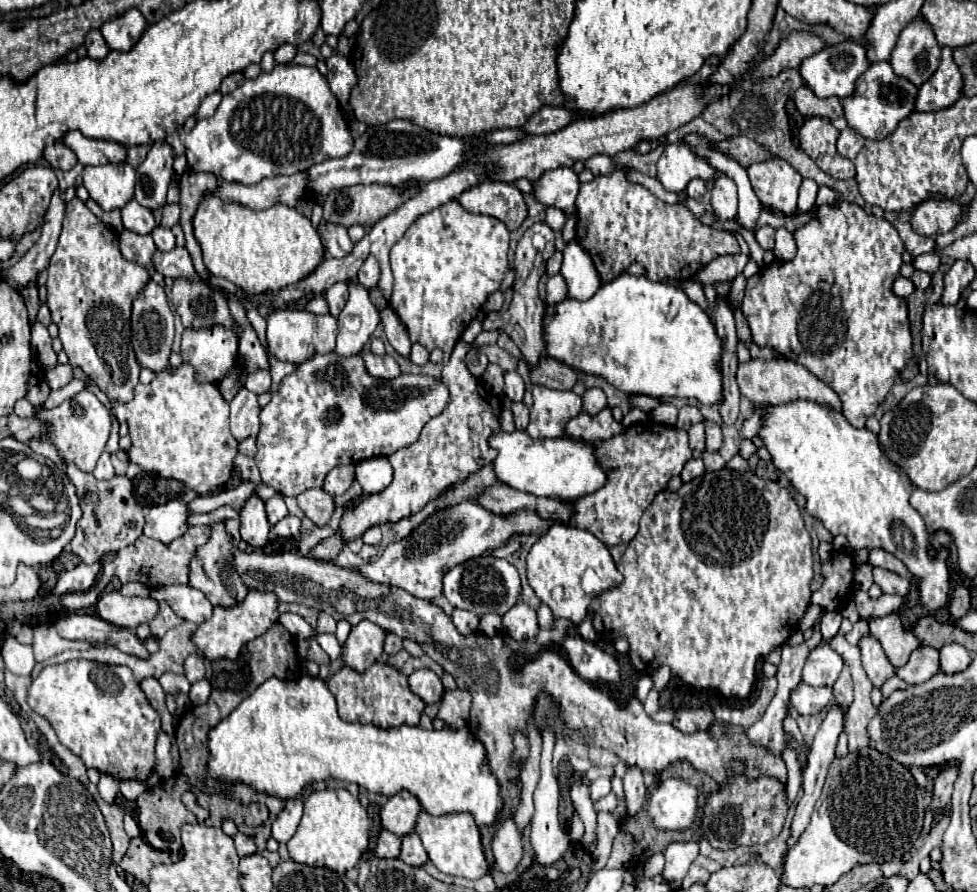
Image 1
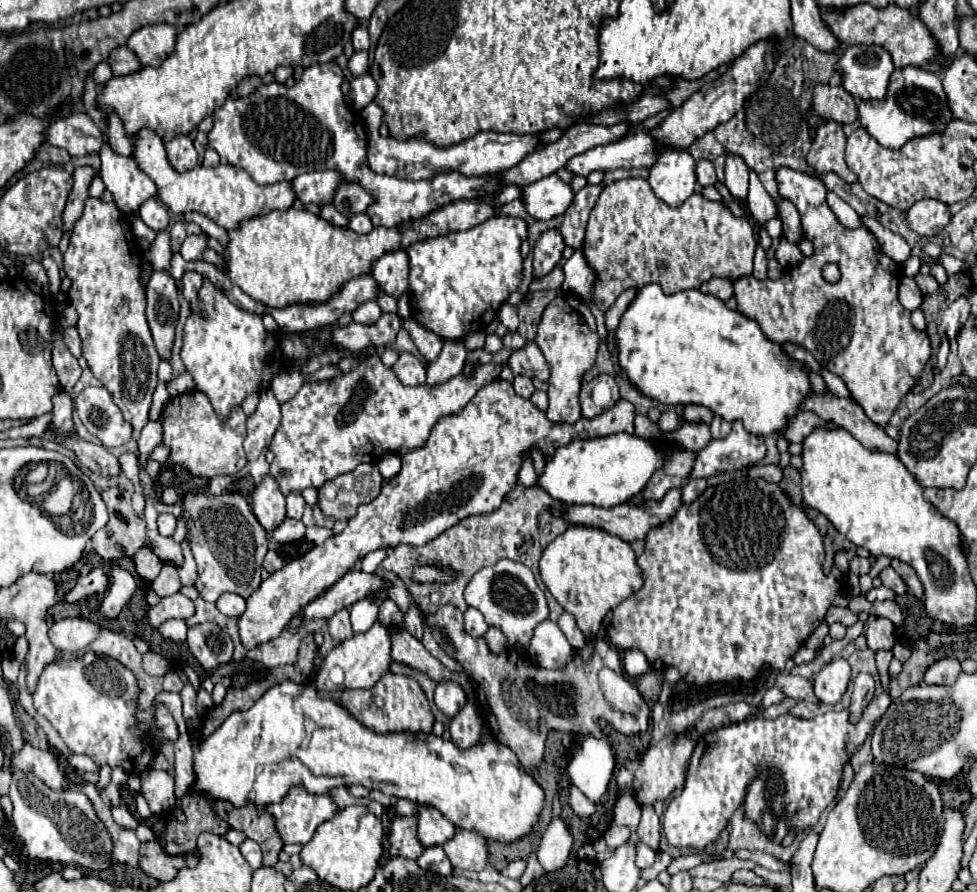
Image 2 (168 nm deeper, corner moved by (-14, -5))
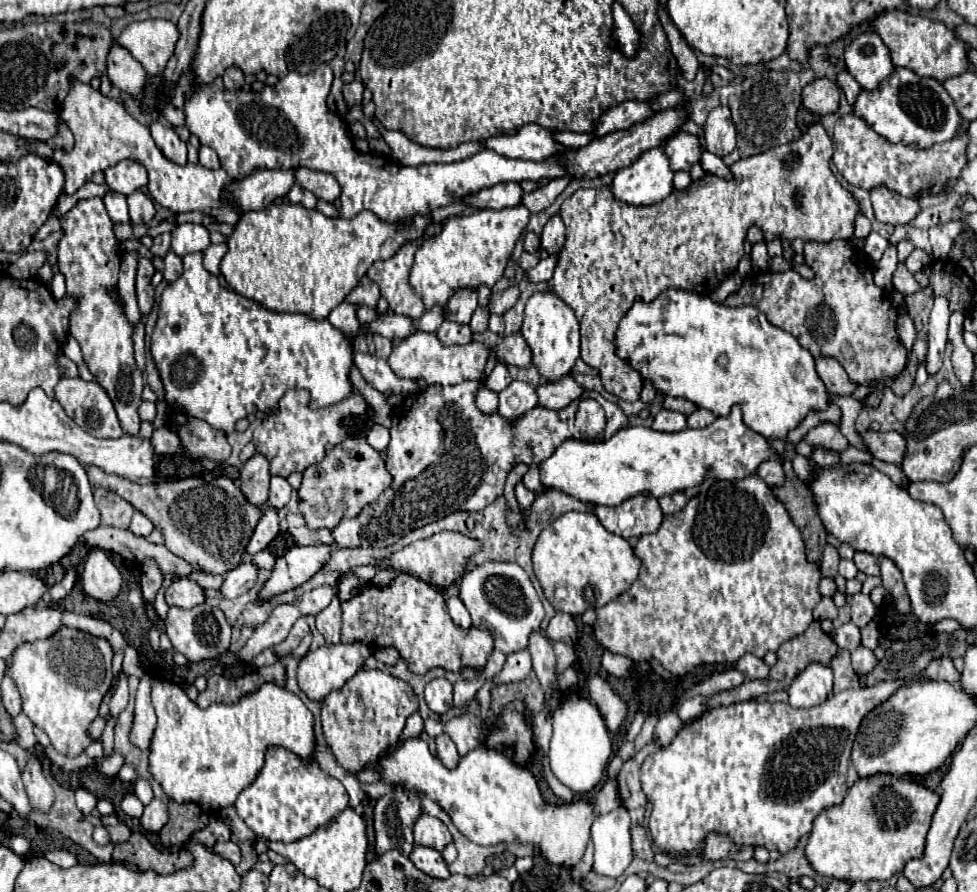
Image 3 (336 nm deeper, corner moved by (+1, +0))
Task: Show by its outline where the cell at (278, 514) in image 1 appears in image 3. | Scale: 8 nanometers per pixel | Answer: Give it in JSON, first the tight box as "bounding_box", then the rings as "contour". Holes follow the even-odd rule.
{"bounding_box":[268,476,292,508],"contour":[[[272,476],[270,478],[270,494],[268,494],[268,502],[274,506],[274,508],[284,508],[290,500],[290,494],[292,494],[292,488],[288,484],[286,478],[282,476]]]}

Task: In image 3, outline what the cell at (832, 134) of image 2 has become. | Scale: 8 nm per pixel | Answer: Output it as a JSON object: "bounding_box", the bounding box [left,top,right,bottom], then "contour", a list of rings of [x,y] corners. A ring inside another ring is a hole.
{"bounding_box":[548,124,860,402],"contour":[[[814,124],[800,140],[734,162],[730,166],[732,180],[706,172],[704,178],[694,180],[684,190],[672,190],[672,194],[658,204],[628,206],[624,202],[616,202],[608,186],[580,188],[562,202],[560,218],[566,226],[566,244],[558,254],[556,270],[548,280],[548,288],[574,310],[582,336],[580,358],[598,370],[602,384],[610,394],[626,402],[640,398],[642,376],[630,366],[628,360],[616,354],[614,342],[618,324],[634,300],[652,302],[668,288],[710,296],[720,286],[720,282],[732,276],[738,268],[738,262],[744,256],[744,240],[750,226],[758,226],[766,242],[772,242],[774,238],[784,238],[788,242],[794,242],[796,238],[804,242],[830,242],[848,240],[854,236],[854,220],[860,214],[860,206],[858,200],[832,174],[830,160],[832,140],[822,124]],[[796,194],[802,194],[802,210],[798,210]]]}

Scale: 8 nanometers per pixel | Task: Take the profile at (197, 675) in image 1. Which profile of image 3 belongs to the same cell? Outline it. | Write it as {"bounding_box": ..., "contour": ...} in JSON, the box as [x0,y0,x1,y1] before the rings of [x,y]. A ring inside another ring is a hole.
{"bounding_box":[166,604,230,662],"contour":[[[198,604],[190,610],[172,606],[166,616],[166,632],[172,640],[172,646],[176,652],[182,652],[190,662],[200,662],[208,658],[216,658],[230,646],[230,624],[224,618],[224,612],[220,608]]]}

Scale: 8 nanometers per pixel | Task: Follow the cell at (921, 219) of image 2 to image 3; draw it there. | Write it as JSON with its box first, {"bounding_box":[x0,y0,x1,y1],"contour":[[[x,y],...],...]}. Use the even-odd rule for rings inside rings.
{"bounding_box":[870,186,920,226],"contour":[[[886,186],[872,188],[870,198],[872,198],[876,220],[892,224],[892,226],[908,224],[920,212],[918,200],[904,198]]]}

